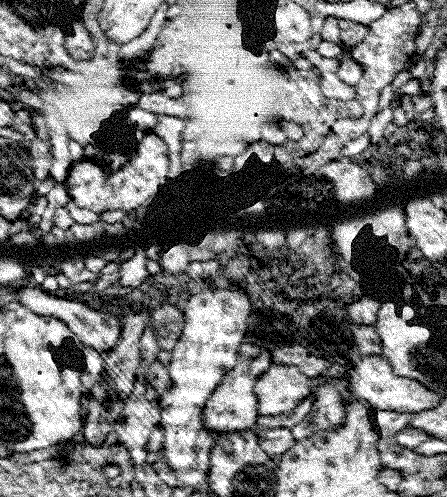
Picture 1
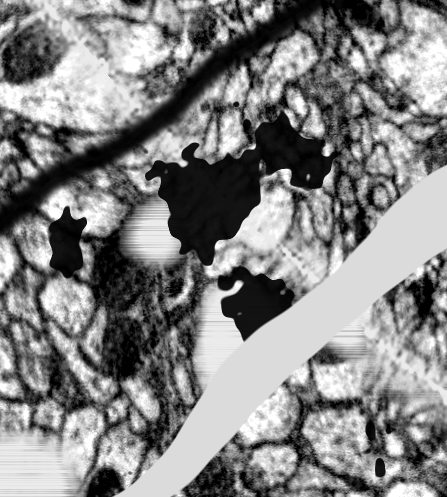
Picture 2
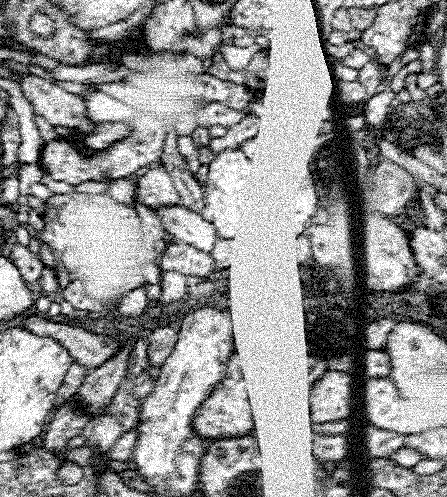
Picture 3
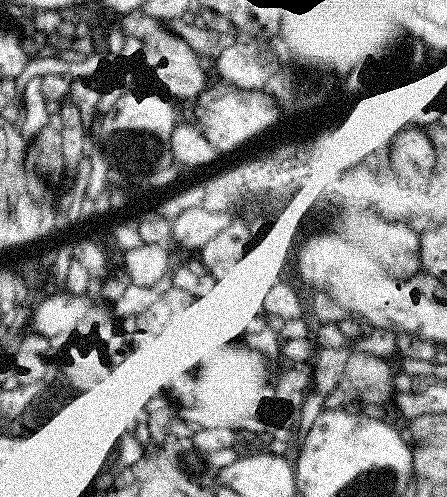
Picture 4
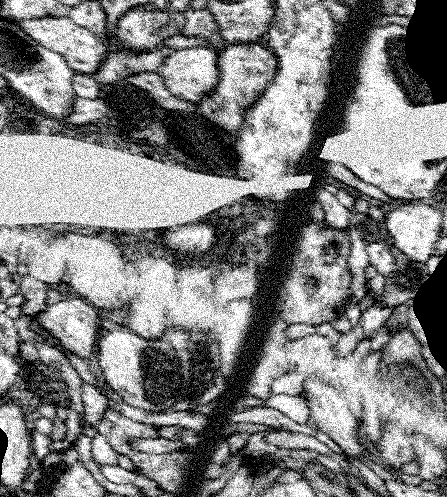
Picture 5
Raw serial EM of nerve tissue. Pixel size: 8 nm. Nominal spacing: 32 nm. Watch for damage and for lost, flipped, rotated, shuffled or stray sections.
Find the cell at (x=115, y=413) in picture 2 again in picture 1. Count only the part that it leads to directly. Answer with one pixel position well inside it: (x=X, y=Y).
(x=369, y=344)

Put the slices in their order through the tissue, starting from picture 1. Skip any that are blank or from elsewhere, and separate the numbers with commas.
1, 3, 5, 4, 2

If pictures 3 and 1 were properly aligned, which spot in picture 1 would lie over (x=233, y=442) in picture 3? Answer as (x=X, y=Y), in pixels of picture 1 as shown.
(x=237, y=434)

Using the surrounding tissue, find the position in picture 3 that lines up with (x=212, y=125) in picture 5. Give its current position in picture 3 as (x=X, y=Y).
(x=314, y=355)

